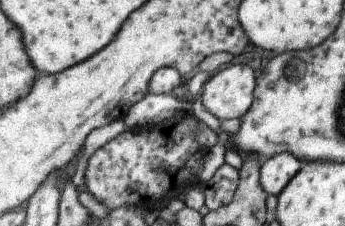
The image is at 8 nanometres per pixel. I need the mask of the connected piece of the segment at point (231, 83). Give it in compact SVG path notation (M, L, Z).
M235 64L221 70L203 85L200 100L202 105L217 119L242 119L256 100L258 71L251 65Z

